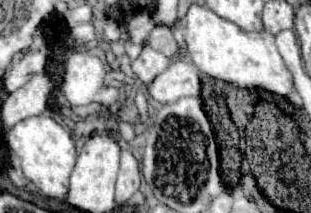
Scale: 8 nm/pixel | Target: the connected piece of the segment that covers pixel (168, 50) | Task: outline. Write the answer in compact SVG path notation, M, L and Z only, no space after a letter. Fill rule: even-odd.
M156 25L148 37L148 43L150 47L154 47L156 51L164 53L166 57L174 57L176 51L178 51L178 45L174 41L174 35L172 35L172 29L168 25Z

